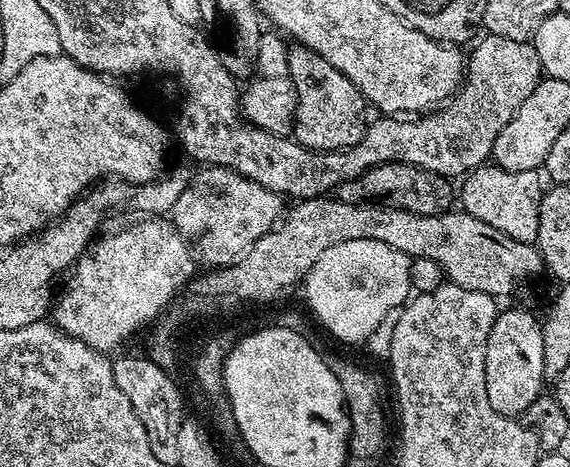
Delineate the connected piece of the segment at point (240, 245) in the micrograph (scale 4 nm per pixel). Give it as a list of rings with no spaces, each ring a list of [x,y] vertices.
[[[207,167],[199,172],[202,173],[199,174],[194,186],[183,189],[179,194],[179,200],[172,211],[174,224],[183,236],[183,241],[191,240],[194,243],[192,248],[201,265],[203,263],[206,266],[216,266],[215,269],[218,270],[233,267],[244,260],[242,258],[251,250],[254,243],[257,245],[279,223],[278,211],[281,210],[283,201],[276,192],[251,180],[244,180],[239,172],[233,172],[230,168]]]

